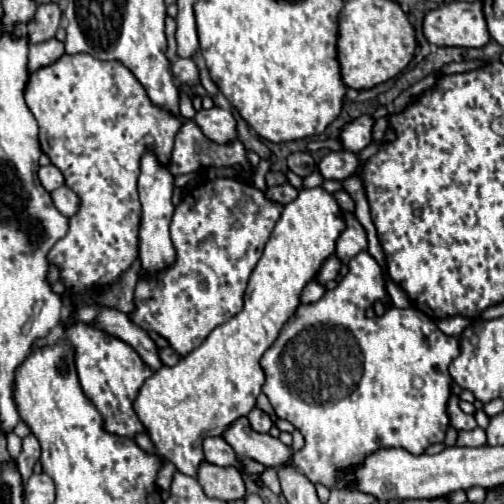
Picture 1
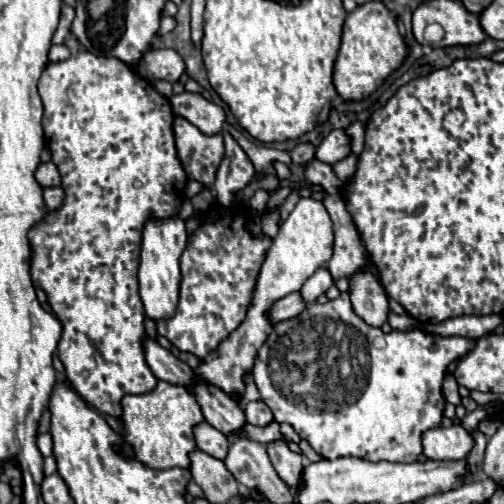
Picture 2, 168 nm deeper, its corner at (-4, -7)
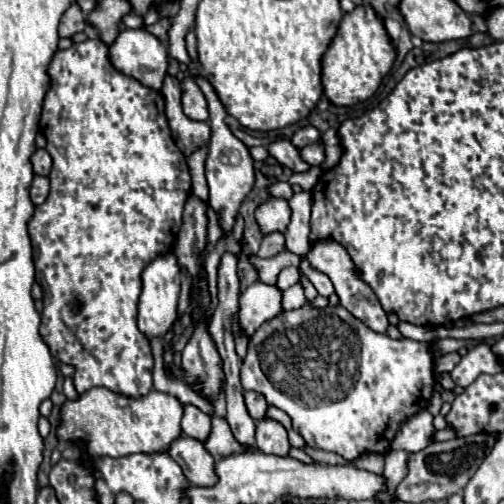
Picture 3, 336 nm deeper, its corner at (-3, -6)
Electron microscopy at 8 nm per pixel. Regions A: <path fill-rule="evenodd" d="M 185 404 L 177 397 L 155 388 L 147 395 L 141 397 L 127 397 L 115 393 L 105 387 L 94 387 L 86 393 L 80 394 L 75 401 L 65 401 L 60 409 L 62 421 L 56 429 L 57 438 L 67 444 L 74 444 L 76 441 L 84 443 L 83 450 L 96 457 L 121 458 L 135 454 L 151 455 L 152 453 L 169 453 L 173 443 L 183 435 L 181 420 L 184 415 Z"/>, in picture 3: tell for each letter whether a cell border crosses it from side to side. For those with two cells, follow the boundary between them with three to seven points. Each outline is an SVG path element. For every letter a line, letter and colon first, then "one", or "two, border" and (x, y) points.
A: one

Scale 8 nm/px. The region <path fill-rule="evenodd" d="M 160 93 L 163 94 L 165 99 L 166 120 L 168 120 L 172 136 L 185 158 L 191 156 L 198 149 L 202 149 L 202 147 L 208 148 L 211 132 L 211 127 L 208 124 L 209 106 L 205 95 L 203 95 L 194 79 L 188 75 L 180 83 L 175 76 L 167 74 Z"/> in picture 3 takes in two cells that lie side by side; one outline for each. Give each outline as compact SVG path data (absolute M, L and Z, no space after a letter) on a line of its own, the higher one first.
M167 74L160 93L165 99L166 120L168 120L172 136L185 158L202 147L208 148L211 127L208 122L193 121L185 115L181 102L182 89L179 80L175 76Z
M188 75L180 85L182 89L181 102L185 115L193 121L208 122L209 106L207 99L194 79Z

